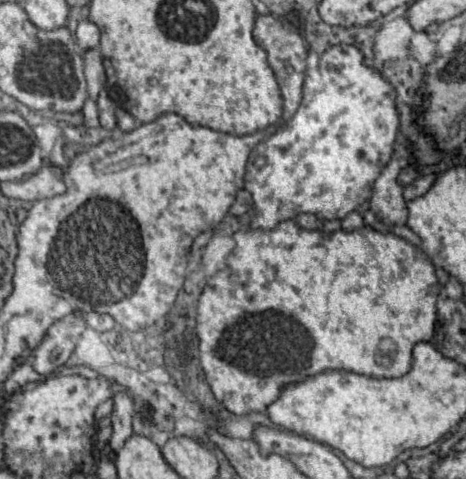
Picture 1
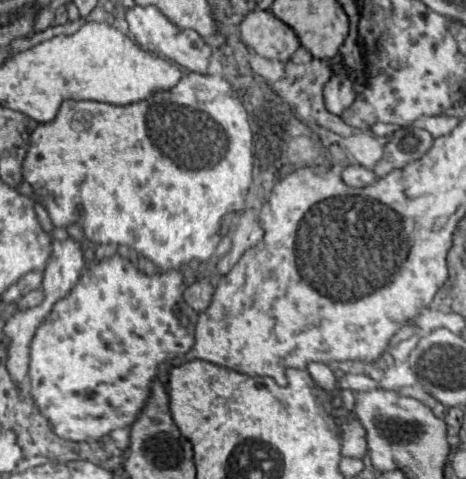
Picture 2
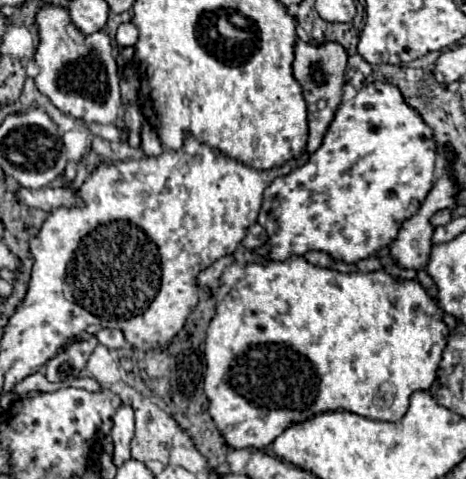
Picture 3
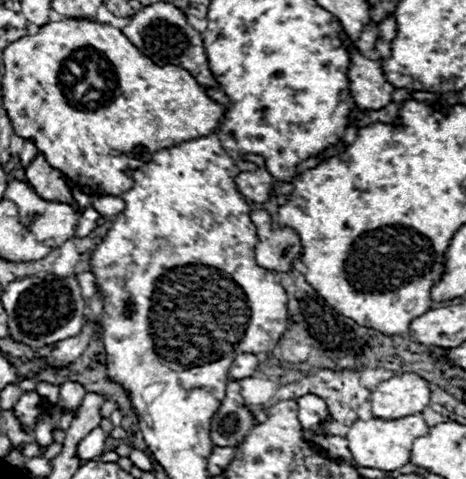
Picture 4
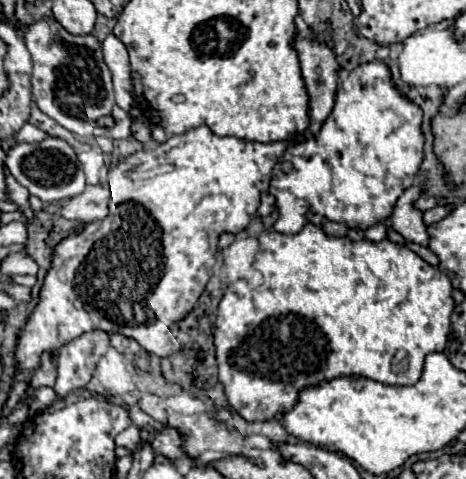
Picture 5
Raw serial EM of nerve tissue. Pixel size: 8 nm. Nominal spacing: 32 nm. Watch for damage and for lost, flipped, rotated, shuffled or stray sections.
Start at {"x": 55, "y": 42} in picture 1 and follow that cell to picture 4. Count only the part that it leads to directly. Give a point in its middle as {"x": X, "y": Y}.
{"x": 22, "y": 226}

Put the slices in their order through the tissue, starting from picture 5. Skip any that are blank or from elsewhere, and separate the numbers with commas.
5, 1, 3, 2, 4

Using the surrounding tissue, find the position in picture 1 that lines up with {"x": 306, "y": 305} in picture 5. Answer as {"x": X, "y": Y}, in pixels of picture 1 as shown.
{"x": 283, "y": 301}

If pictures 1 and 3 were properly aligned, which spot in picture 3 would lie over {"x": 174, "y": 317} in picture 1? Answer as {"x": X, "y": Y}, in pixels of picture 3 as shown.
{"x": 182, "y": 337}

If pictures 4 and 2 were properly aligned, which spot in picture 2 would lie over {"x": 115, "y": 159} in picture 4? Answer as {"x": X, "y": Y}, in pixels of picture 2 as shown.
{"x": 283, "y": 396}

